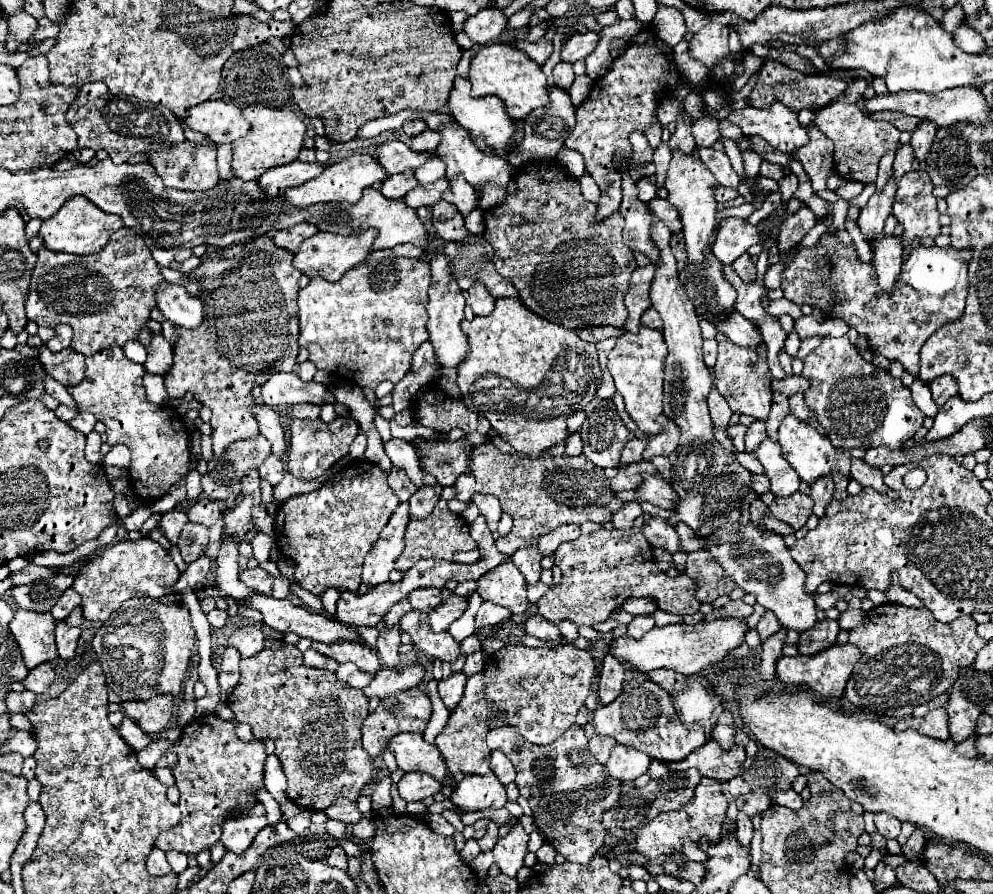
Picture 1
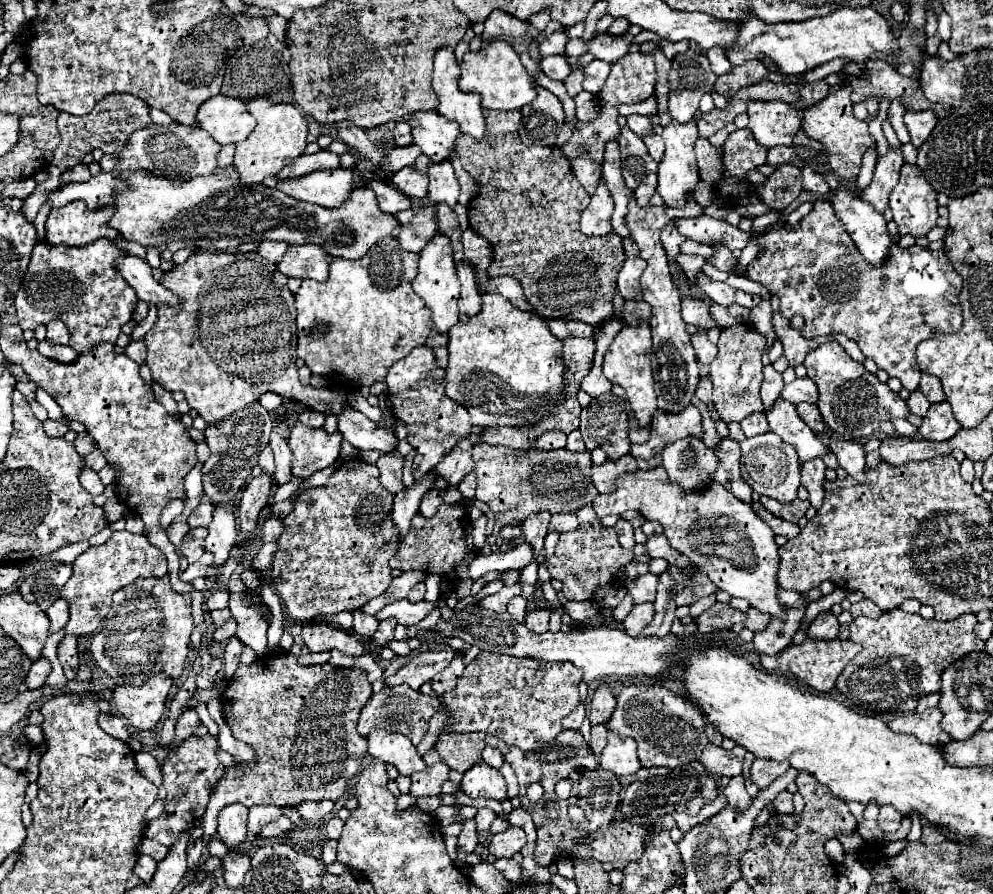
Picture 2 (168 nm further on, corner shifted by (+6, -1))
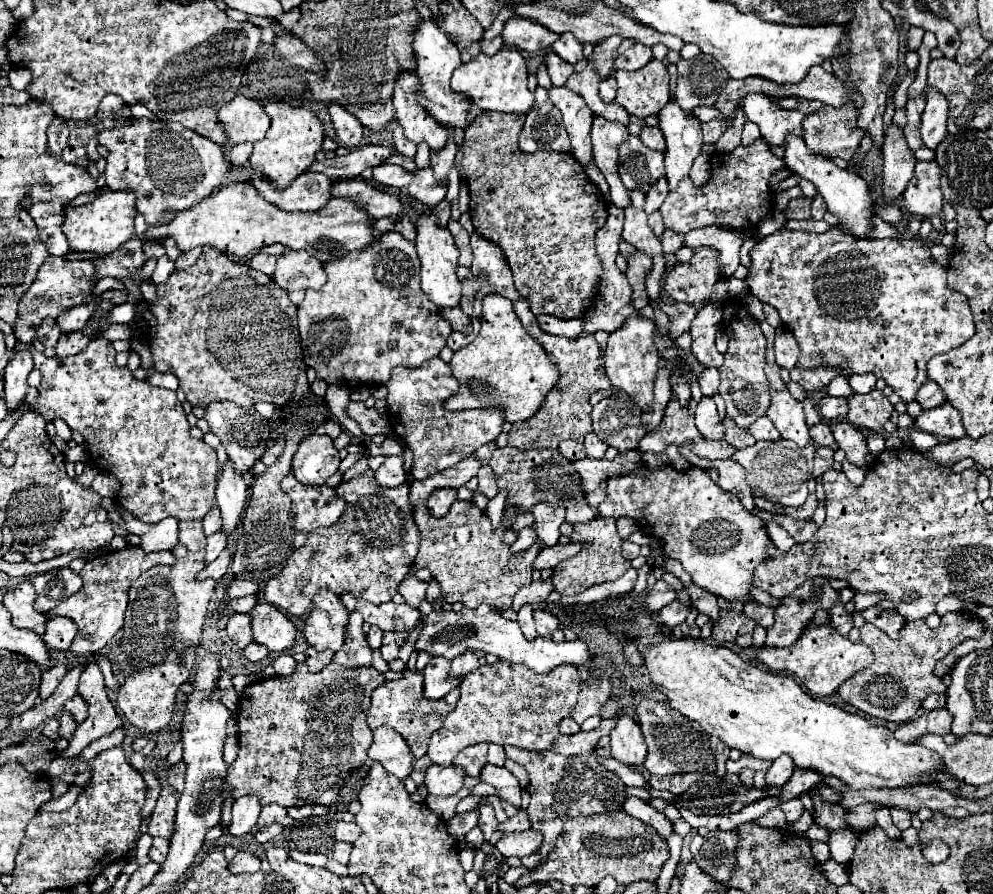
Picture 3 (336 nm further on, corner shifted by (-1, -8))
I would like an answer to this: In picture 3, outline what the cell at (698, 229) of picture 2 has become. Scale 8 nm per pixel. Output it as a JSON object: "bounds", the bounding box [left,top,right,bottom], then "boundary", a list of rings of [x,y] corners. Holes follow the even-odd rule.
{"bounds":[746,226,974,402],"boundary":[[[832,226],[828,232],[824,234],[812,234],[812,232],[796,232],[796,230],[776,230],[770,236],[764,236],[756,242],[756,246],[750,250],[750,270],[746,276],[746,284],[750,286],[750,292],[760,300],[760,302],[768,302],[772,304],[778,312],[780,318],[784,322],[784,326],[796,336],[798,344],[800,344],[800,358],[798,358],[798,366],[800,368],[814,368],[814,366],[840,366],[840,368],[848,368],[854,374],[868,374],[872,372],[878,378],[884,378],[888,386],[892,386],[892,390],[904,400],[904,402],[912,402],[920,390],[920,386],[928,380],[926,376],[926,364],[932,356],[948,352],[960,344],[964,344],[966,340],[970,340],[974,336],[974,320],[972,320],[972,312],[968,306],[968,300],[948,288],[946,284],[946,268],[940,266],[936,260],[932,258],[930,244],[916,238],[886,238],[886,240],[860,240],[854,238],[850,234],[844,234],[838,230],[838,226]]]}

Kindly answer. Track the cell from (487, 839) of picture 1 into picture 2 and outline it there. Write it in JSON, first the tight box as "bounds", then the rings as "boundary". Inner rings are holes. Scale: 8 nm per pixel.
{"bounds":[475,807,497,839],"boundary":[[[489,807],[477,811],[475,823],[477,823],[477,835],[479,835],[479,839],[487,839],[489,837],[489,827],[491,827],[491,823],[493,823],[495,817],[497,817],[495,811],[489,809]]]}

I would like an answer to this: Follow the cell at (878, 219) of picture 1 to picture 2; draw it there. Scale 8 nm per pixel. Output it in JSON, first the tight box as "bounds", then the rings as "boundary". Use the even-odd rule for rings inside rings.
{"bounds":[861,147,903,213],"boundary":[[[901,147],[897,149],[889,149],[883,157],[877,159],[877,167],[875,167],[875,175],[871,185],[861,193],[861,199],[865,199],[867,203],[871,203],[875,207],[875,211],[883,213],[887,209],[887,199],[889,193],[893,191],[893,187],[899,181],[899,171],[903,167],[903,155],[901,155]]]}

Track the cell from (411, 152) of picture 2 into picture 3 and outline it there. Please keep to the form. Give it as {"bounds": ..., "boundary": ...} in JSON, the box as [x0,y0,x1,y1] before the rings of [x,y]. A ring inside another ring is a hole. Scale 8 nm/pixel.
{"bounds":[374,164,414,188],"boundary":[[[382,164],[374,168],[374,180],[384,186],[406,188],[412,182],[412,178],[414,178],[414,172],[408,172],[396,164]]]}

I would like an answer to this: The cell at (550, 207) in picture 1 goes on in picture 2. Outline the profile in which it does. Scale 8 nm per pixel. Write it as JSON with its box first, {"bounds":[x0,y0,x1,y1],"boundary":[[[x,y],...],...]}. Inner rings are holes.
{"bounds":[455,110,625,325],"boundary":[[[520,110],[483,111],[487,132],[483,139],[459,137],[455,151],[463,169],[481,185],[471,199],[469,225],[473,231],[491,241],[493,263],[489,275],[511,275],[521,281],[533,313],[545,319],[579,319],[589,325],[599,325],[613,315],[613,291],[619,269],[625,263],[625,253],[619,235],[587,237],[579,231],[579,215],[589,205],[589,195],[575,179],[569,159],[559,147],[523,145],[519,139]]]}

